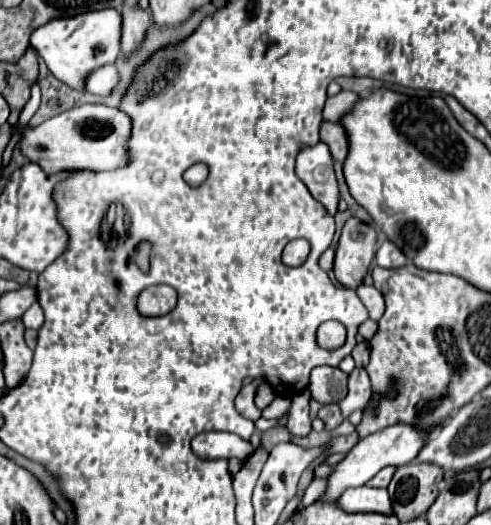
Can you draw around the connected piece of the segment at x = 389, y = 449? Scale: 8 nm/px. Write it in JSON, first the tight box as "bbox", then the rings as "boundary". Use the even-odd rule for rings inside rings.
{"bbox":[318,424,426,504],"boundary":[[[398,424],[398,426],[390,426],[386,430],[380,430],[376,434],[370,434],[366,438],[362,438],[346,456],[344,460],[340,460],[334,466],[334,472],[330,476],[326,476],[326,490],[324,494],[318,498],[318,502],[328,502],[328,504],[338,504],[340,496],[348,490],[348,488],[356,488],[356,486],[364,486],[376,472],[380,472],[384,466],[402,466],[408,464],[416,458],[418,450],[424,446],[426,442],[426,434],[416,432],[412,426],[406,424]]]}

